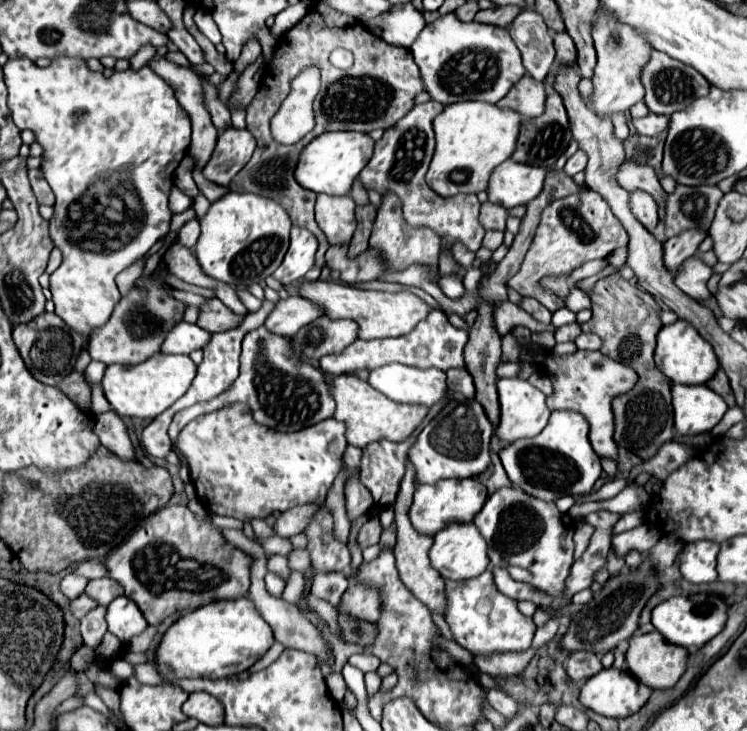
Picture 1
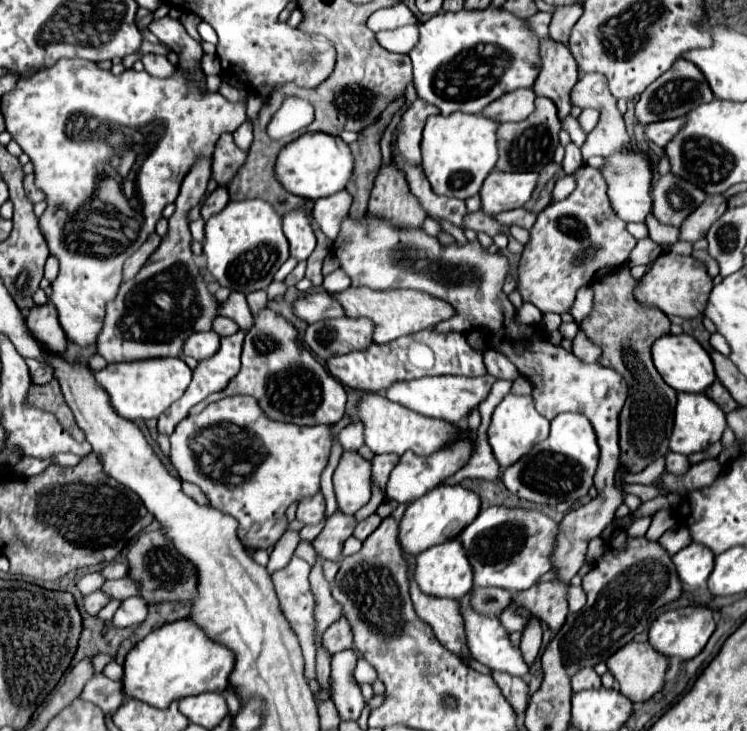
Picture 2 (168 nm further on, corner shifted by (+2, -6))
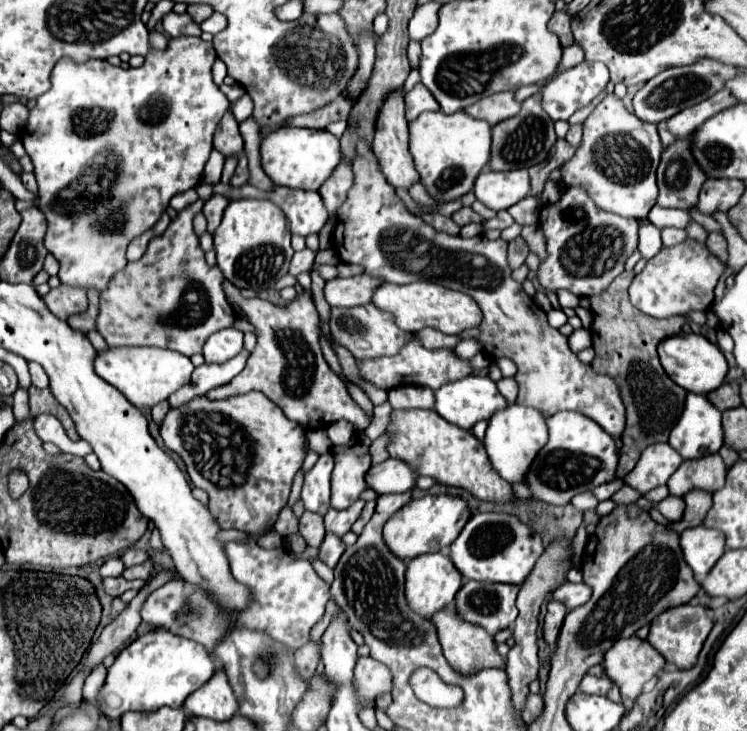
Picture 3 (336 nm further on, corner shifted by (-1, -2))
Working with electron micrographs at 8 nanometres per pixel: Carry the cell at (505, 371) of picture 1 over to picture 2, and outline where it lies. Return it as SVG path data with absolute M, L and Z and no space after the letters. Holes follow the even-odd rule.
M483 375L483 377L421 377L421 379L413 379L413 381L393 383L393 387L389 387L385 391L385 397L389 401L401 403L421 415L443 419L447 423L459 423L487 399L493 383L495 383L495 377L491 377L491 375Z

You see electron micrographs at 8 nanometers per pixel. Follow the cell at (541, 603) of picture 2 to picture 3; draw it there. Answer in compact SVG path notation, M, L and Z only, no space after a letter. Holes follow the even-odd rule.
M550 601L548 603L548 613L546 613L546 619L544 619L544 639L550 647L556 645L556 639L558 639L558 631L562 627L562 621L564 621L564 615L568 613L568 609L560 603L560 601Z

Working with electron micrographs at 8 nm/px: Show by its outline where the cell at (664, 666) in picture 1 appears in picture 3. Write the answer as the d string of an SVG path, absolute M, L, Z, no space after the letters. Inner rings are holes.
M638 637L618 639L614 647L604 657L604 671L606 675L620 687L622 703L626 709L642 693L644 683L656 677L664 667L662 655L648 643Z

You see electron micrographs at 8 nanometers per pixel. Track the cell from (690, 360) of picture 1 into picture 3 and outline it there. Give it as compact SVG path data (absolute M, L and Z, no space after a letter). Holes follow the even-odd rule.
M680 333L680 335L670 335L668 339L664 339L658 347L658 355L660 355L660 363L664 367L664 371L668 373L668 377L684 387L686 391L692 393L710 393L716 387L720 387L724 383L724 377L728 373L728 363L722 355L722 351L712 345L706 337L696 335L696 333Z

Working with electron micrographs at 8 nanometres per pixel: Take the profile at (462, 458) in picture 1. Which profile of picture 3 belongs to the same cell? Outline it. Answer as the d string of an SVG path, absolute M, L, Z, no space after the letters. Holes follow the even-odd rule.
M388 459L376 467L372 467L366 475L366 483L370 489L374 489L378 495L384 493L406 493L416 487L418 471L404 463L402 459Z

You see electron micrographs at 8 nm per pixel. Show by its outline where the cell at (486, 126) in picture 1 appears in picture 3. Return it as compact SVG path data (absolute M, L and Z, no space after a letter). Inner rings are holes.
M442 111L422 113L410 123L410 153L420 173L422 185L436 201L460 199L472 191L476 177L488 167L492 147L492 125L484 119L474 119L466 111L446 115Z

